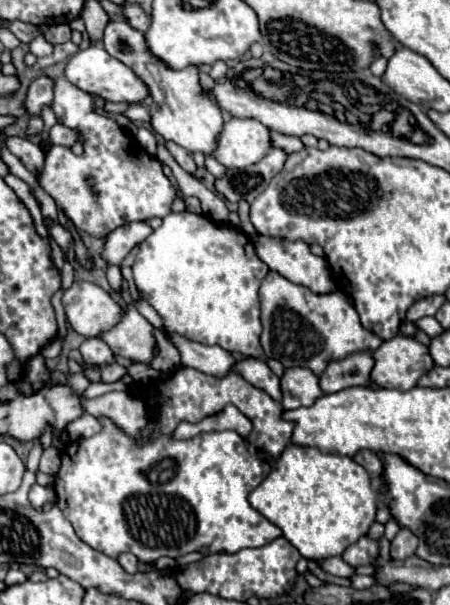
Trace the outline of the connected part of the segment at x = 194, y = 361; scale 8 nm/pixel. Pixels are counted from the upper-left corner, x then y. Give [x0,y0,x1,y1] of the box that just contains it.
[171,335,237,377]

